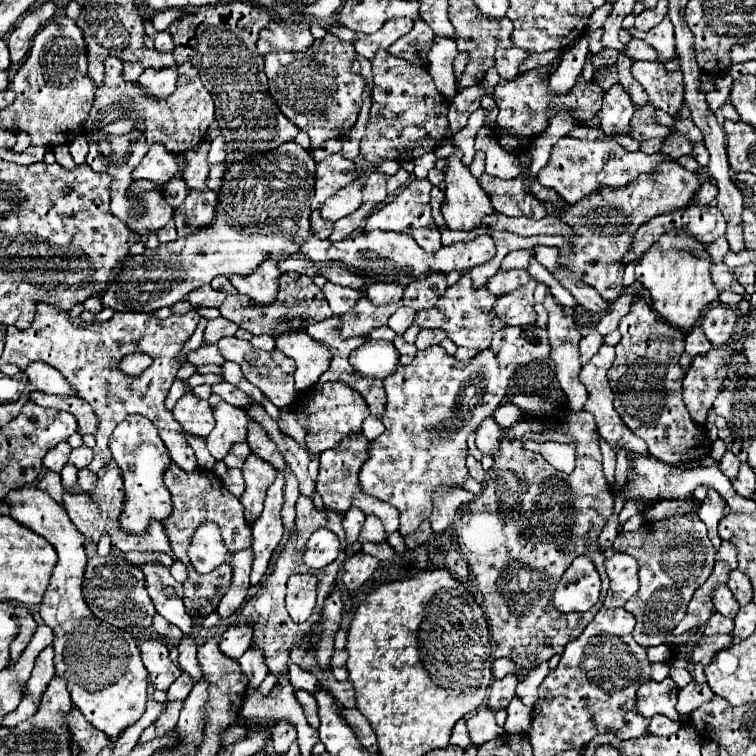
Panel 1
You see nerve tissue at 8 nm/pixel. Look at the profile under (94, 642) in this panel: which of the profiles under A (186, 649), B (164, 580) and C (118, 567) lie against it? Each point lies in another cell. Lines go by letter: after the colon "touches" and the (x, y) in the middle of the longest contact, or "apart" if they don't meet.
A: apart
B: apart
C: touches (91, 610)

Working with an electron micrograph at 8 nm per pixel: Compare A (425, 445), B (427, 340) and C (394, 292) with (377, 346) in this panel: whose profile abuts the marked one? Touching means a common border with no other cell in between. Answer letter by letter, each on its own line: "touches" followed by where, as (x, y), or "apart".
A: touches (390, 373)
B: apart
C: apart

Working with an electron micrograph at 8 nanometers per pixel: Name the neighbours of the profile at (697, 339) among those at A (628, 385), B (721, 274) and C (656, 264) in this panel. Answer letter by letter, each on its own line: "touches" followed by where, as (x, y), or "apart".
A: touches (681, 356)
B: apart
C: touches (691, 330)

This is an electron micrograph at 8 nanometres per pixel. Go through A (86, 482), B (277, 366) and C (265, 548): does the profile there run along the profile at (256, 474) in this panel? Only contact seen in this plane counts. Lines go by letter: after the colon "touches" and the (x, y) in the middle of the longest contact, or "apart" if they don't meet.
A: apart
B: apart
C: touches (264, 499)

